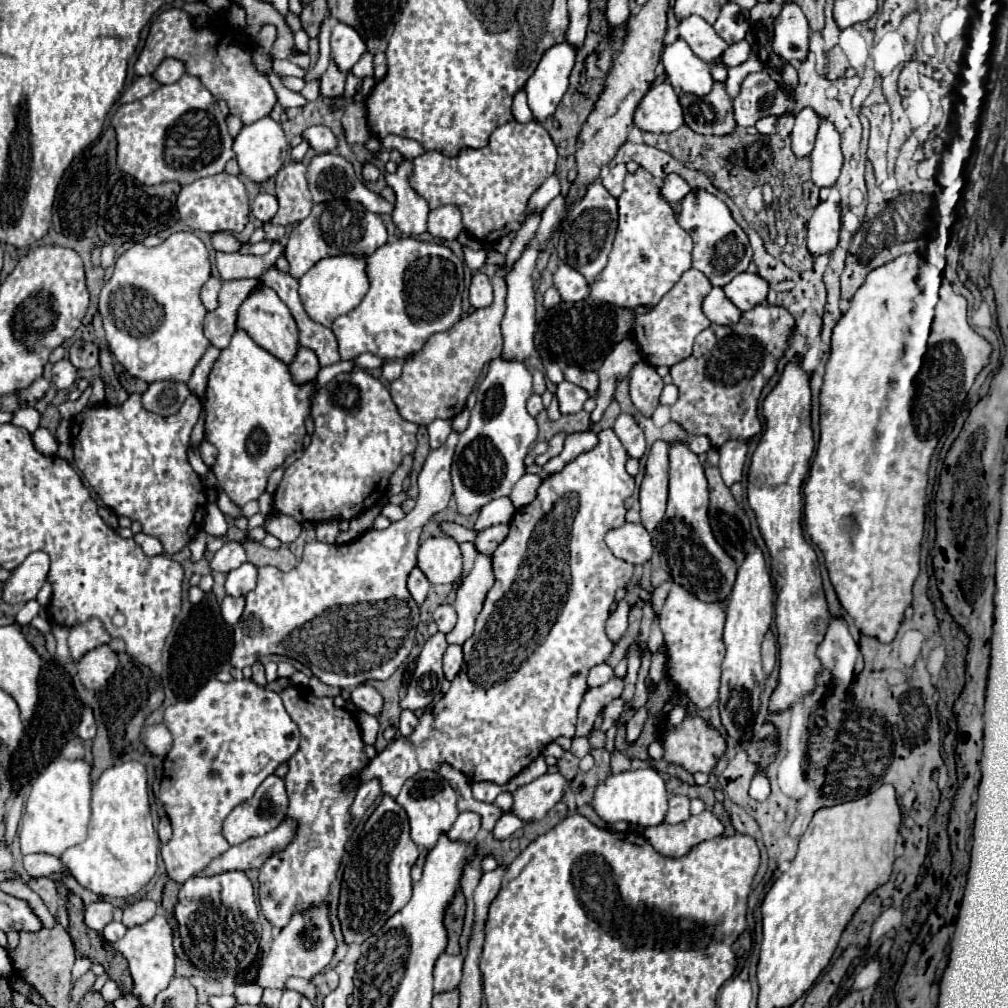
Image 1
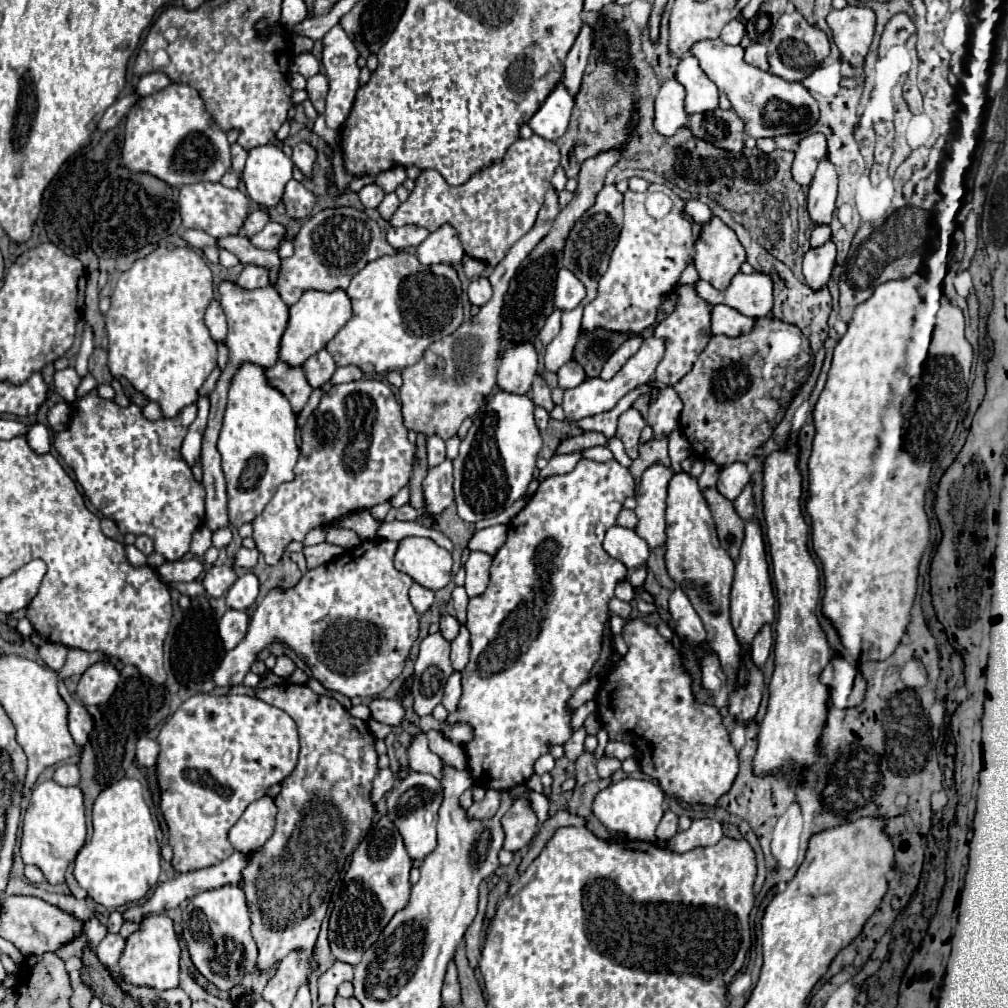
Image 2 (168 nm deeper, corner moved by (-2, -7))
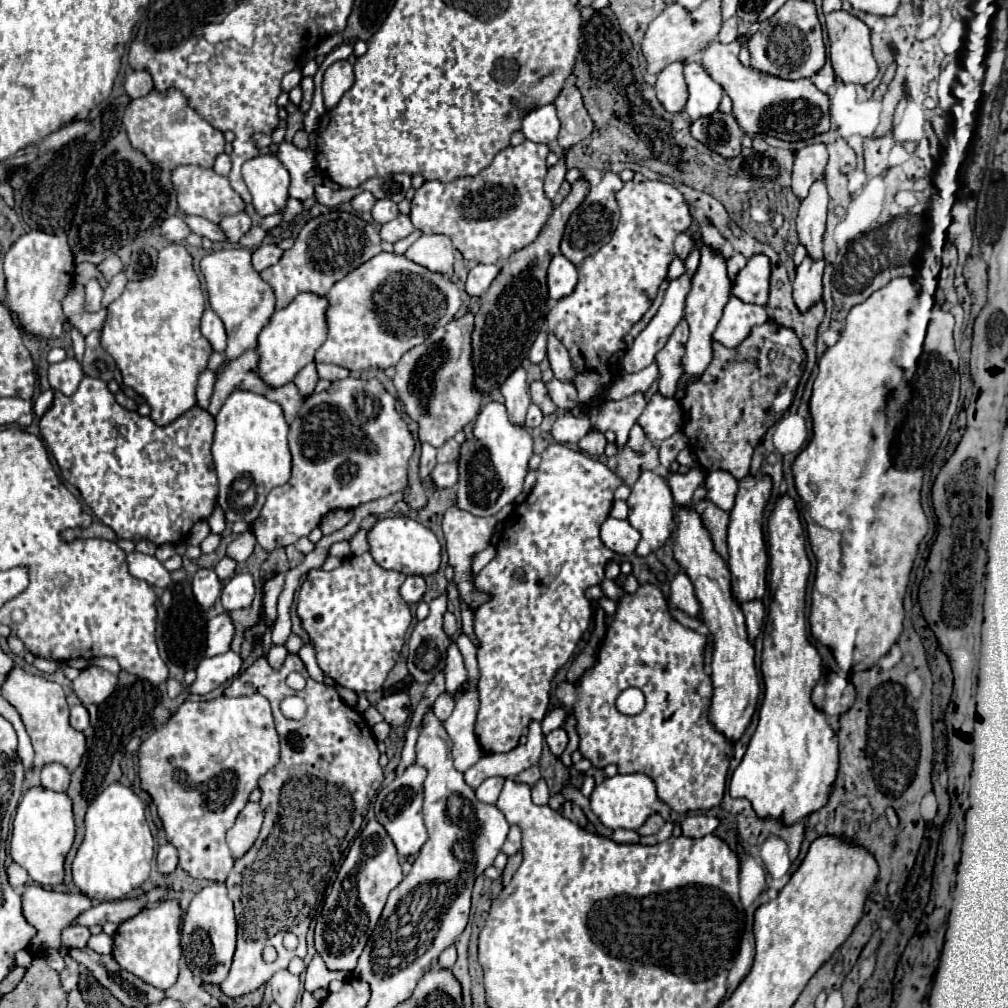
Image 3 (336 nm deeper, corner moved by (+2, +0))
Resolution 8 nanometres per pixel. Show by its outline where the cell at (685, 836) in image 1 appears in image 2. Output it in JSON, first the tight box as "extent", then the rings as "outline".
{"extent":[666,818,724,852],"outline":[[[702,818],[702,820],[694,820],[688,830],[676,834],[668,842],[666,848],[674,850],[674,852],[688,852],[698,846],[714,846],[722,836],[724,834],[722,834],[720,822],[710,820],[710,818]]]}

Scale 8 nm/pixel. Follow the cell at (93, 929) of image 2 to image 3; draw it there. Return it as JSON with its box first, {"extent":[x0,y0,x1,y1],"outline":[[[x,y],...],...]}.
{"extent":[62,925,90,947],"outline":[[[70,925],[62,931],[62,941],[68,947],[86,947],[88,939],[90,939],[90,929],[88,927],[78,927],[78,925]]]}

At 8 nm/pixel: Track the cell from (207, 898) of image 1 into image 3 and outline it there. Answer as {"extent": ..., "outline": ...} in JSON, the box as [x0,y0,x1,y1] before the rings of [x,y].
{"extent":[182,883,238,985],"outline":[[[208,883],[194,895],[182,923],[182,953],[190,971],[204,983],[220,985],[230,973],[238,923],[224,883]]]}

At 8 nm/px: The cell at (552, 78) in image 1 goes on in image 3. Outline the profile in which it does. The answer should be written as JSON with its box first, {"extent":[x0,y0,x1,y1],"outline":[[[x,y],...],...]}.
{"extent":[522,103,560,143],"outline":[[[546,103],[530,111],[522,121],[522,133],[534,143],[550,143],[558,137],[560,119],[554,103]]]}

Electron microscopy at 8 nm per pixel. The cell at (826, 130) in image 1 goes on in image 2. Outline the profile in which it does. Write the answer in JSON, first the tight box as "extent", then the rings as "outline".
{"extent":[806,158,838,226],"outline":[[[824,158],[818,164],[814,182],[810,184],[806,198],[808,214],[814,226],[830,224],[834,212],[834,200],[836,200],[836,186],[838,186],[838,176],[834,174],[834,166],[830,166],[830,160]]]}

